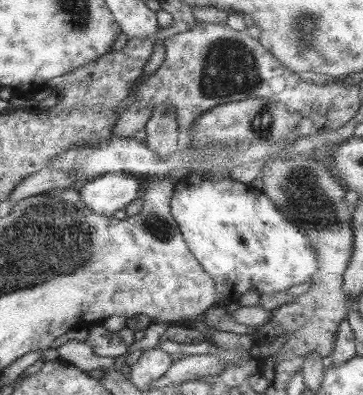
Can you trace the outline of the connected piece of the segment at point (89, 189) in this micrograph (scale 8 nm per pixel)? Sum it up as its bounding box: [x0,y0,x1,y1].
[78,173,142,217]

